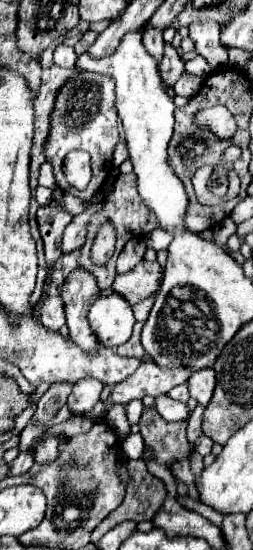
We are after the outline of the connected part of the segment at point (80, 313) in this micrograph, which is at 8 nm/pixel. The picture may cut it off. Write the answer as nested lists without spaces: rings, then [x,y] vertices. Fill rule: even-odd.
[[[76,267],[62,285],[69,335],[72,341],[88,355],[96,353],[102,347],[100,339],[92,333],[88,323],[88,309],[98,295],[100,295],[100,287],[96,277],[84,267]]]

